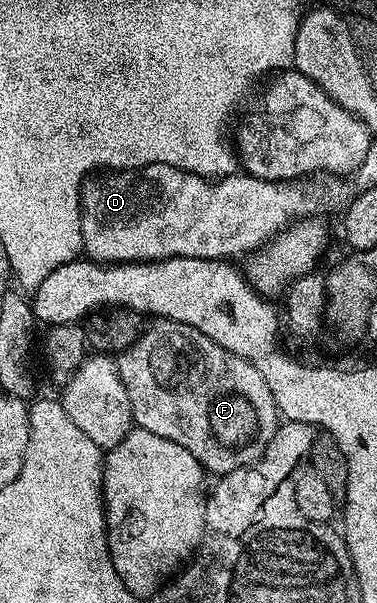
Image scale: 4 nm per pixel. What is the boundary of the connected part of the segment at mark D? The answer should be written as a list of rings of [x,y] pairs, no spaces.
[[[146,165],[142,169],[110,171],[105,175],[95,176],[82,186],[82,247],[87,258],[107,265],[167,261],[173,257],[209,261],[238,259],[234,257],[241,258],[262,248],[294,222],[317,218],[318,212],[330,213],[340,201],[346,203],[351,200],[352,192],[350,193],[348,186],[340,185],[339,178],[324,175],[315,181],[315,185],[308,179],[265,181],[252,177],[245,171],[209,181],[195,173],[185,173],[183,169],[167,165]]]

